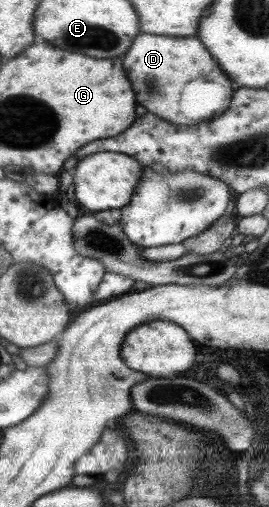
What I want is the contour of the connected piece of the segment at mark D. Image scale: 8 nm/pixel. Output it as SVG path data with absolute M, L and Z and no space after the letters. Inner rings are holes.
M140 34L140 38L136 38L136 46L132 46L132 50L128 50L124 56L124 66L128 66L132 86L136 86L136 94L140 94L140 106L172 124L198 125L200 121L209 122L222 112L227 112L230 98L235 96L232 82L224 76L216 60L206 52L198 38ZM192 80L196 80L196 86L188 90L186 104L182 92Z

